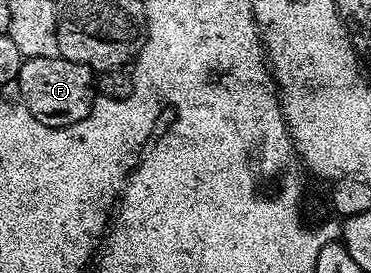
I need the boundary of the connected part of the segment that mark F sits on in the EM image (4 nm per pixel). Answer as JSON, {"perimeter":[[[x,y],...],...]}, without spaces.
{"perimeter":[[[33,57],[32,59],[24,58],[19,77],[17,88],[19,87],[18,98],[23,106],[41,121],[41,125],[50,127],[68,127],[77,121],[81,121],[91,111],[91,106],[95,104],[97,98],[97,75],[90,67],[74,63],[62,57]]]}

